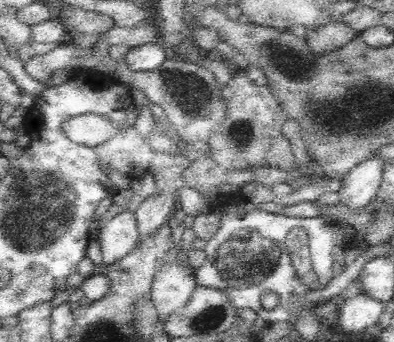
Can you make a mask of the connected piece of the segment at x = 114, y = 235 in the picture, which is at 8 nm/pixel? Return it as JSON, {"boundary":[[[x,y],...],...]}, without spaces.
{"boundary":[[[126,210],[101,222],[97,240],[100,242],[103,264],[112,265],[121,260],[140,240],[135,212]]]}

